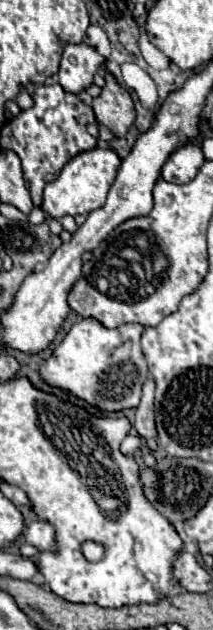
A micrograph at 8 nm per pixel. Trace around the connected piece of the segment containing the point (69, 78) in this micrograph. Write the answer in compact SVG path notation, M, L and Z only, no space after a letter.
M87 43L67 45L59 65L59 85L69 93L79 93L93 83L93 75L105 59Z

